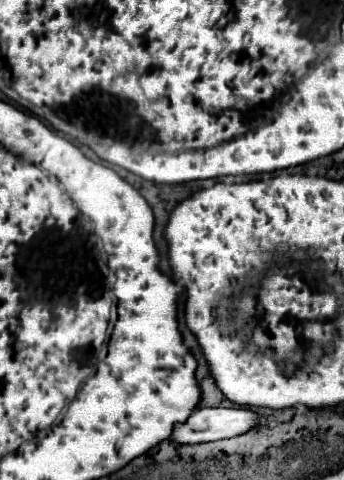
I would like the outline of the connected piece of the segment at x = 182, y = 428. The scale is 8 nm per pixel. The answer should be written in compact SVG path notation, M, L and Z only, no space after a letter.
M204 407L196 409L184 423L176 423L170 439L180 445L194 445L206 441L218 441L236 437L258 421L256 413L250 409L224 409L224 407Z

